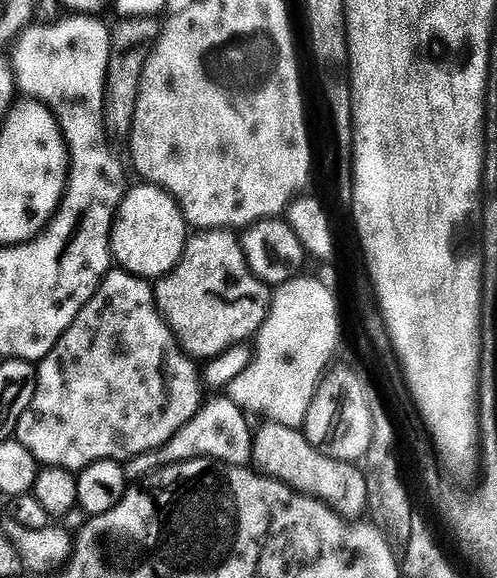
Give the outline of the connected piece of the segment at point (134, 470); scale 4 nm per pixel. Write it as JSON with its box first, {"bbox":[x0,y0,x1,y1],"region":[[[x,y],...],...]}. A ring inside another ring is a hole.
{"bbox":[125,395,252,478],"region":[[[222,395],[215,401],[204,405],[195,412],[194,416],[183,425],[182,430],[163,449],[155,449],[152,453],[145,453],[143,457],[136,457],[133,461],[125,462],[127,478],[142,477],[145,473],[160,468],[161,465],[174,467],[179,463],[189,462],[195,455],[202,459],[214,459],[214,449],[218,449],[218,445],[222,445],[222,441],[226,441],[226,437],[242,437],[242,433],[252,431],[252,425],[250,422],[246,422],[247,414],[242,406],[230,400],[229,396]]]}

